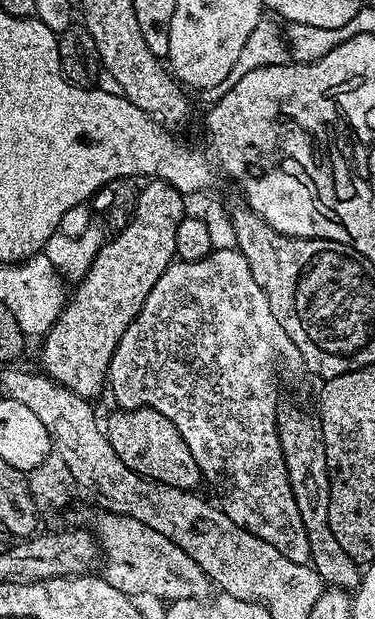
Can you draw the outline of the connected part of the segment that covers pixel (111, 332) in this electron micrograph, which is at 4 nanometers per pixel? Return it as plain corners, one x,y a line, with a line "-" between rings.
153,177
137,193
135,213
113,240
102,242
91,269
72,288
64,309
41,343
40,370
76,395
92,400
107,383
109,362
123,333
143,309
155,281
174,262
177,254
175,233
187,217
186,196
171,184

